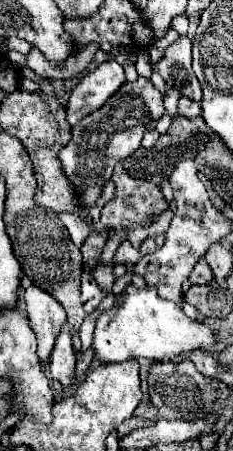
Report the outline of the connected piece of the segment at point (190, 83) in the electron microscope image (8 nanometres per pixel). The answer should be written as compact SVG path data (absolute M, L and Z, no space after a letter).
M180 37L176 43L172 43L162 61L158 63L158 71L164 77L166 83L172 83L176 91L180 91L184 97L192 99L194 103L202 101L202 87L192 71L192 45L188 37Z

